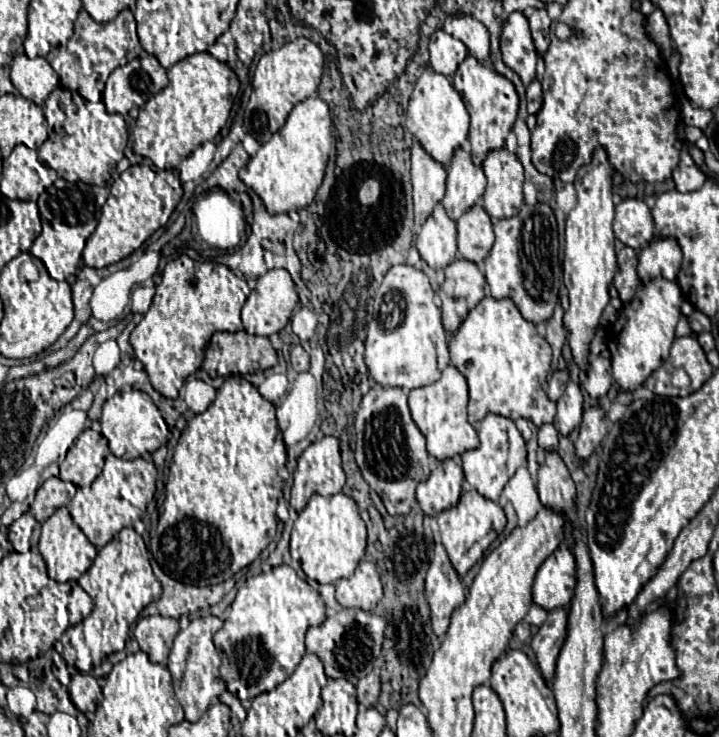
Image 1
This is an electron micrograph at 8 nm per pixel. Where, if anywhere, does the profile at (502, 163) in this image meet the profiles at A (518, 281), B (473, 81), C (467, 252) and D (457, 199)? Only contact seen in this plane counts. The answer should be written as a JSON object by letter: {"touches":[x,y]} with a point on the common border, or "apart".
{"A":{"touches":[511,214]},"B":{"touches":[490,150]},"C":{"touches":[486,211]},"D":{"touches":[485,183]}}

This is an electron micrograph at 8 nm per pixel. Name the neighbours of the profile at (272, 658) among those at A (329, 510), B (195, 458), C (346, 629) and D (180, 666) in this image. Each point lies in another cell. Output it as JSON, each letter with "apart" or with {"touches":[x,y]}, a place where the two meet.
{"A":{"touches":[299,562]},"B":{"touches":[244,567]},"C":{"touches":[304,639]},"D":{"touches":[214,635]}}

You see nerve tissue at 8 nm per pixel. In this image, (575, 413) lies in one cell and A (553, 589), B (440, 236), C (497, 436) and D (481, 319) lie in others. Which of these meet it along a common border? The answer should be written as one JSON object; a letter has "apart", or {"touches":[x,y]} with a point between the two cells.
{"A":"apart","B":"apart","C":"apart","D":{"touches":[555,412]}}

